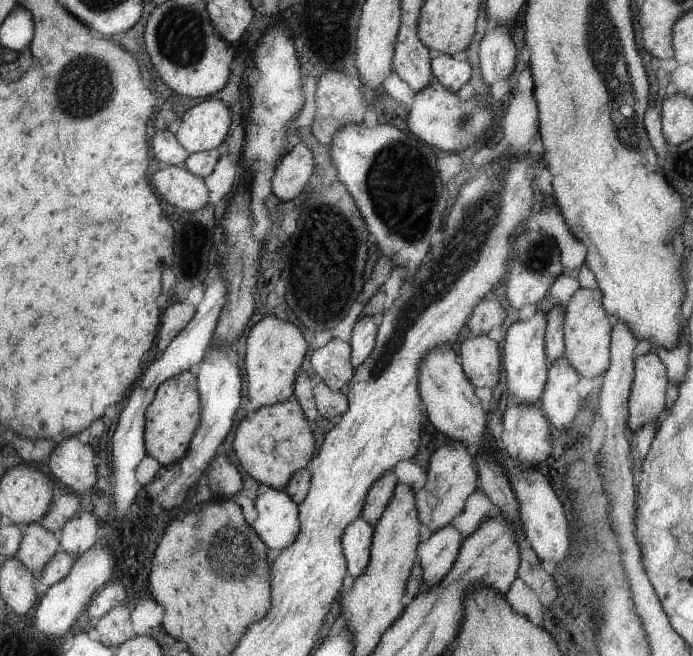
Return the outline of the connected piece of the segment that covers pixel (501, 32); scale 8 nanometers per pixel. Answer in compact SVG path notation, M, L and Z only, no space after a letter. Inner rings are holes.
M491 24L480 42L479 68L488 86L508 78L516 66L516 46L508 26Z

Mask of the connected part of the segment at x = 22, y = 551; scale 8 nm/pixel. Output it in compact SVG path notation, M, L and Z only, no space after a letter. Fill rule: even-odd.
M38 521L30 525L22 525L21 528L23 538L15 558L38 578L60 550L58 544L61 543L54 533L42 527Z

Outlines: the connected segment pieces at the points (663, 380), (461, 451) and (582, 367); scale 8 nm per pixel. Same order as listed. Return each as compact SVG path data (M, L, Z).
M652 351L635 358L635 376L629 395L629 418L631 431L648 425L658 428L658 418L666 408L668 378L666 368Z
M460 443L440 446L432 452L427 467L427 482L418 493L415 493L415 506L418 508L418 518L434 533L445 528L452 518L463 512L470 496L477 490L478 474L475 458L470 455L467 447Z
M580 288L566 304L565 322L563 325L565 352L563 357L585 379L601 377L611 365L612 326L610 318L602 308L603 292L599 289Z

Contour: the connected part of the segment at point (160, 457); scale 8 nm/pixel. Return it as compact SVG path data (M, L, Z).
M185 371L165 381L147 410L145 446L147 455L154 457L163 469L183 461L190 450L192 438L201 424L202 400L199 398L198 377Z

